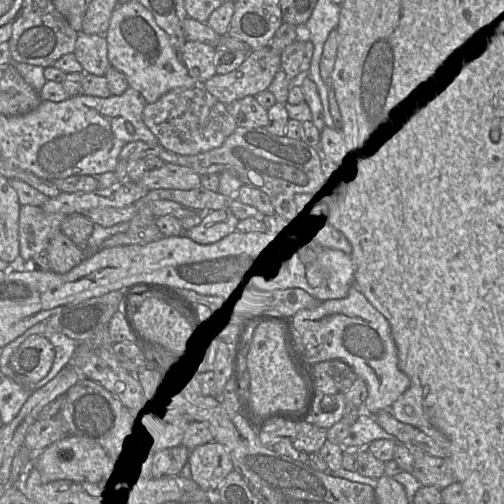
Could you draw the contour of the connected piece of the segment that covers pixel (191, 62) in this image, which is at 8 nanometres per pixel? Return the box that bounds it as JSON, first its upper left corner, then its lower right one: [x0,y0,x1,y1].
[179,41,216,85]

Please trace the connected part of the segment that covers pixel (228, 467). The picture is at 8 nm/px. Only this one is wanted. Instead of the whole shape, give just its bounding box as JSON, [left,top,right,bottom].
[188,440,234,494]

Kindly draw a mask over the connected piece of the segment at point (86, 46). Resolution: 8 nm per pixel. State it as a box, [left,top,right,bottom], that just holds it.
[73,33,110,76]

